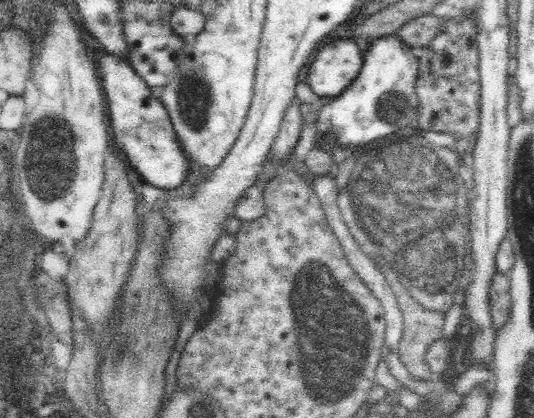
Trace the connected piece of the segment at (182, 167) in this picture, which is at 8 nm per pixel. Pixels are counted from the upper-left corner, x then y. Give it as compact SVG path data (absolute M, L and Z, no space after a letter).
M97 48L103 90L109 103L109 119L117 147L126 154L131 168L153 187L166 191L181 186L192 168L189 156L182 150L170 115L156 91L151 90L136 74L129 62Z

